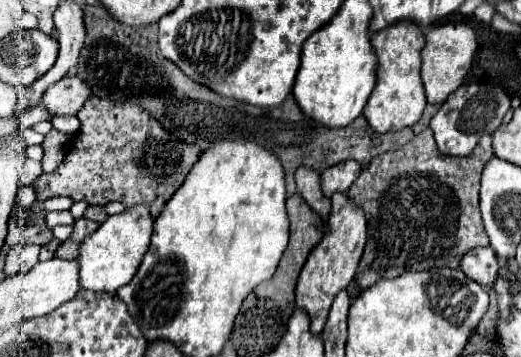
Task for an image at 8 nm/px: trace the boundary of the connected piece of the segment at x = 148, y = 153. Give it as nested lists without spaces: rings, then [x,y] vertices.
[[[92,97],[78,111],[80,131],[68,143],[68,153],[60,167],[52,173],[42,173],[32,183],[38,201],[52,197],[72,197],[90,205],[106,205],[120,201],[124,207],[146,205],[152,217],[158,217],[166,201],[184,183],[188,171],[200,157],[198,145],[186,145],[170,137],[146,109],[126,103],[112,103]]]

